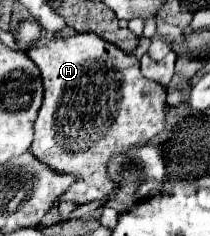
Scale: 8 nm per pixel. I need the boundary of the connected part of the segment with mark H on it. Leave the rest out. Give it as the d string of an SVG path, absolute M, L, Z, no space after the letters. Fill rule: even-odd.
M77 33L65 39L53 39L41 47L35 47L27 55L41 69L45 85L45 99L35 121L35 139L31 153L53 169L59 169L63 173L77 173L79 179L73 187L67 189L61 199L77 203L103 199L105 195L115 191L113 181L109 181L105 173L109 157L129 145L147 143L165 129L165 87L141 75L139 59L135 55L121 51L117 45L93 33Z

